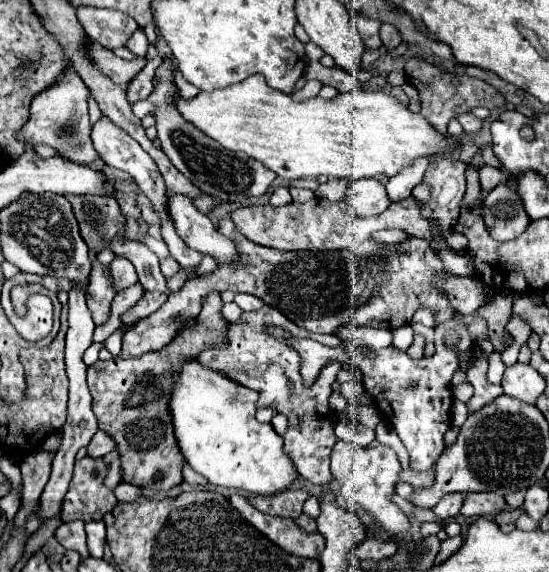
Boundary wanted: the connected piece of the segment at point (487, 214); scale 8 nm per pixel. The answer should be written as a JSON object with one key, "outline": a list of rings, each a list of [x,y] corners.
{"outline":[[[505,184],[493,188],[483,198],[483,222],[497,242],[515,240],[529,226],[521,198]]]}

